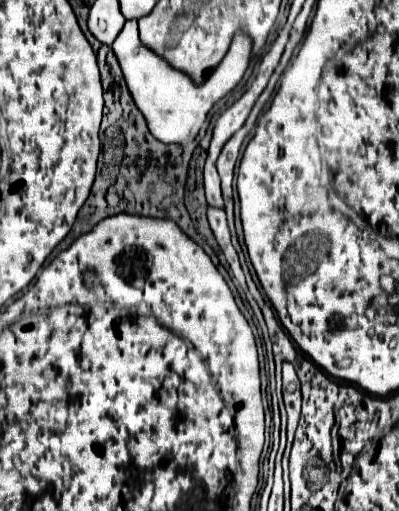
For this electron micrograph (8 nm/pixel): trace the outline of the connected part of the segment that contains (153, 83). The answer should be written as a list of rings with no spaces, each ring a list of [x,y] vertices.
[[[137,20],[125,22],[123,30],[119,32],[119,36],[111,44],[111,48],[121,64],[123,76],[127,80],[129,92],[131,92],[137,108],[147,118],[151,134],[163,144],[183,144],[197,136],[197,132],[201,130],[201,126],[207,118],[207,112],[213,108],[213,104],[239,84],[239,80],[243,78],[243,74],[249,66],[249,60],[251,60],[253,40],[243,30],[237,30],[235,38],[229,46],[229,52],[219,62],[219,66],[211,72],[211,78],[205,80],[203,84],[191,84],[191,76],[183,76],[183,72],[175,72],[175,68],[171,68],[171,64],[167,64],[161,56],[155,56],[155,52],[151,52],[151,48],[143,48],[143,44],[139,40]]]

